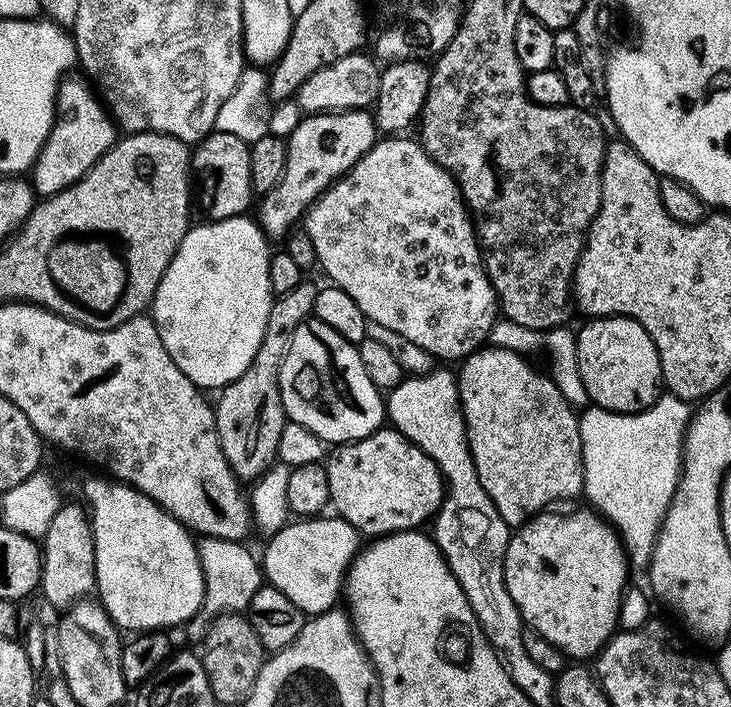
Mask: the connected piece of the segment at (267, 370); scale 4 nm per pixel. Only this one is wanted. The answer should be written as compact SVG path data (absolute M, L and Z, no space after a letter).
M304 278L298 286L294 286L294 290L286 290L286 294L276 296L270 306L270 318L266 318L262 346L258 346L254 362L250 362L250 366L246 366L246 370L238 374L234 382L219 389L220 401L214 404L218 438L222 442L222 454L226 454L226 462L230 462L236 472L236 479L241 482L255 481L277 463L278 438L282 438L286 423L280 393L282 362L294 338L294 330L298 330L298 326L302 326L302 322L313 315L317 291L317 285L312 285L308 278Z

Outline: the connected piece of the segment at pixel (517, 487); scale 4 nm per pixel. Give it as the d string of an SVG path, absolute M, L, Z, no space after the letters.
M484 346L459 365L460 408L468 427L468 449L490 502L510 526L519 526L551 509L559 500L572 500L584 491L582 438L573 405L558 390L551 375L535 372L521 353L511 348Z

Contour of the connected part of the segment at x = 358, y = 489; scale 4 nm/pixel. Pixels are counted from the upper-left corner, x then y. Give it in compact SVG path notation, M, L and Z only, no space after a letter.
M381 426L366 438L333 447L327 457L326 467L330 482L330 504L333 509L336 507L335 515L368 538L419 529L427 520L429 523L435 517L444 501L446 485L436 463L391 426Z

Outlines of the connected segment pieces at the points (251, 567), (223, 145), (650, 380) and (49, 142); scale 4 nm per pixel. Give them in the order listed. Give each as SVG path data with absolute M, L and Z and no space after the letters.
M213 536L201 537L197 541L196 552L199 554L199 564L202 566L204 580L203 606L199 613L196 613L183 625L182 632L188 636L202 638L207 632L206 624L211 623L212 619L222 613L245 611L249 602L254 598L254 594L264 586L264 575L259 559L254 558L253 554L246 548L247 545L239 541L216 539Z
M213 131L205 136L192 152L192 170L198 177L198 208L205 212L209 221L228 220L232 216L243 216L252 204L252 163L254 157L250 144L235 134Z
M601 316L587 321L581 332L575 333L576 365L584 383L584 395L597 408L621 413L646 410L662 395L660 355L647 330L636 320L625 316Z
M74 77L66 78L62 80L57 87L56 94L56 121L52 125L51 134L48 135L46 142L43 144L42 150L39 152L36 163L33 164L32 167L32 175L34 174L34 178L32 177L32 182L35 188L35 191L41 196L52 196L54 193L61 192L64 188L68 188L74 182L78 181L92 168L94 162L98 160L102 156L104 152L108 152L109 149L112 148L112 145L115 144L115 141L118 136L117 129L115 127L115 123L113 122L111 115L107 112L107 109L103 106L103 103L99 100L99 97L95 94L95 91L89 86L89 88L84 84L86 83L83 79L76 79Z

